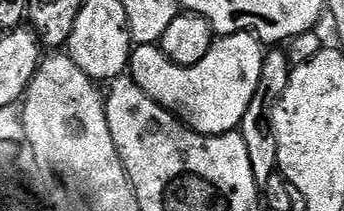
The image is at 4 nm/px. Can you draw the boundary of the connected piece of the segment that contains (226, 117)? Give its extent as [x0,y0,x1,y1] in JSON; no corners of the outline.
[129,33,265,137]

